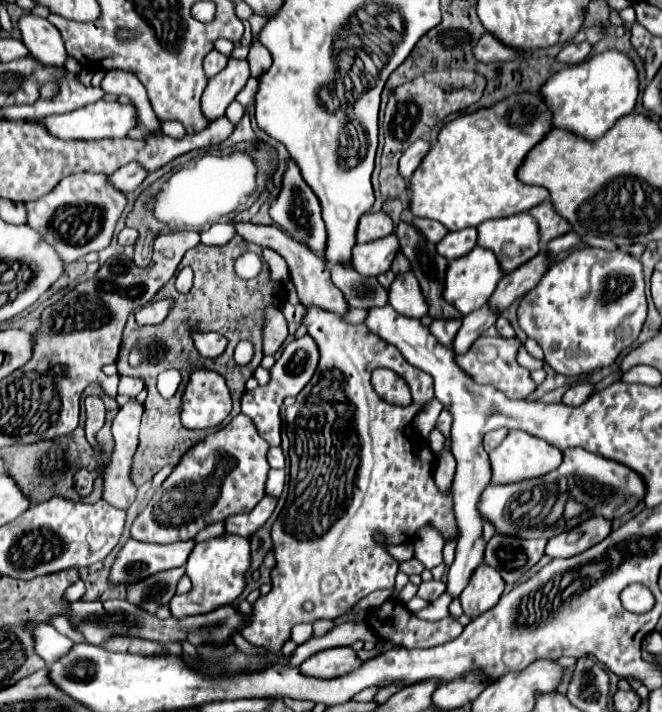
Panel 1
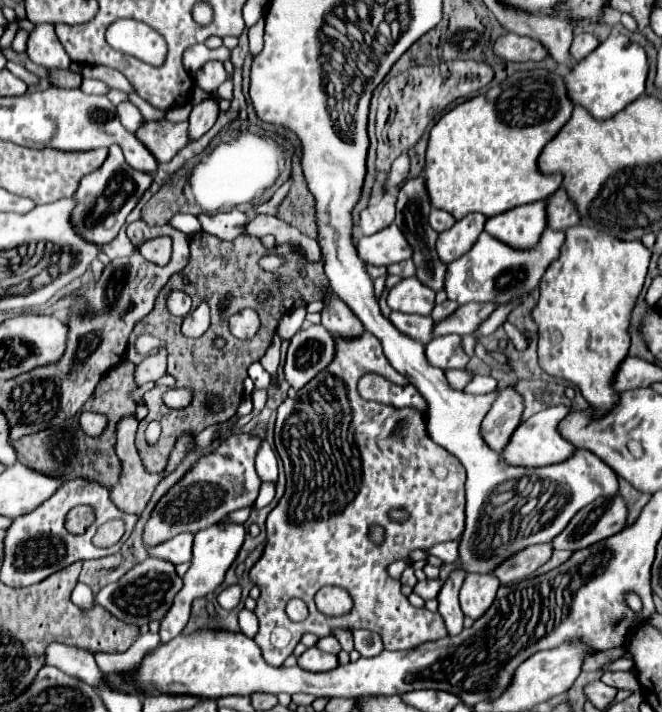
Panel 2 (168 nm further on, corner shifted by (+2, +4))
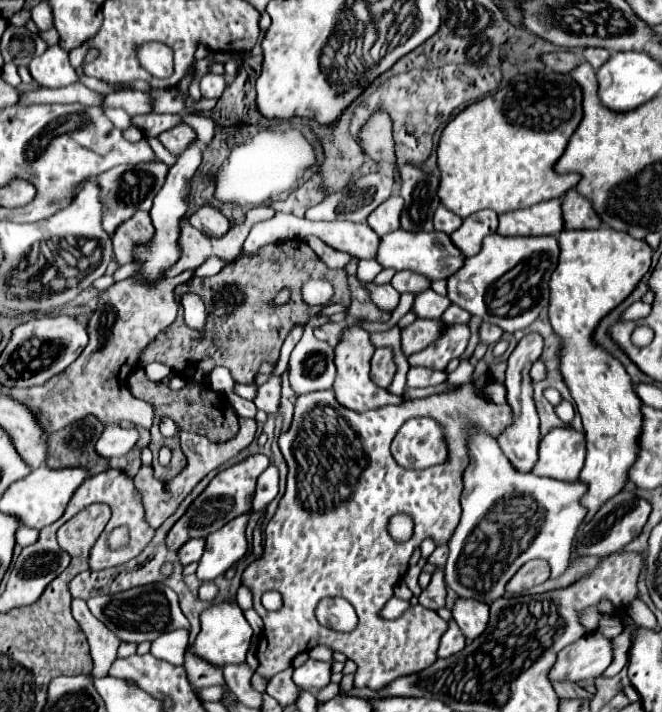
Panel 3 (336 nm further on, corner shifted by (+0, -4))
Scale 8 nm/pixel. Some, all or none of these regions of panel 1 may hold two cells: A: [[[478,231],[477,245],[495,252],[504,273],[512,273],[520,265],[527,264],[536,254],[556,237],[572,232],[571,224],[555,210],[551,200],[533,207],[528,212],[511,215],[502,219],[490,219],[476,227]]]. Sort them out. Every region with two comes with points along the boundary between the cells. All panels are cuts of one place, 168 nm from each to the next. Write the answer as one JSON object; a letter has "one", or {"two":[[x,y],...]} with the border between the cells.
{"A":{"two":[[529,212],[537,223],[539,246],[542,249]]}}

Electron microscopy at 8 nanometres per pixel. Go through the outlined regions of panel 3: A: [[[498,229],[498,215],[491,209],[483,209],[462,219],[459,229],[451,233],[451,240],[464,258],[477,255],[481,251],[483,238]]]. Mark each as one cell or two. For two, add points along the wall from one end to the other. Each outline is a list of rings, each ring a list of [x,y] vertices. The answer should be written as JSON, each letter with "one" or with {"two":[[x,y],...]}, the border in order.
{"A":"one"}

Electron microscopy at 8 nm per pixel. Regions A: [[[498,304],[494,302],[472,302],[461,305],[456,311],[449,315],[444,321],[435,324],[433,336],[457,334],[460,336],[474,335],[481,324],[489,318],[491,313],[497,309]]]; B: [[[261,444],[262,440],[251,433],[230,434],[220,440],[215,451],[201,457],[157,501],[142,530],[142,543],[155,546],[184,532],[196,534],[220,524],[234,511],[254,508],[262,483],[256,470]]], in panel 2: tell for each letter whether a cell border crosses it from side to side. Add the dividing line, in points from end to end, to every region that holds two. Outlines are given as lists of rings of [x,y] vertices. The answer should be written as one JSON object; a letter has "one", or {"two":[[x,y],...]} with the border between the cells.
{"A":"one","B":"one"}

